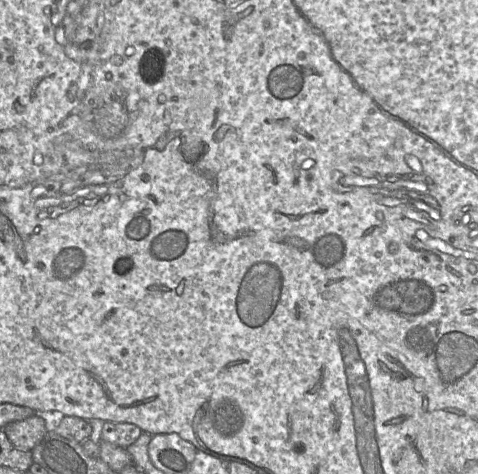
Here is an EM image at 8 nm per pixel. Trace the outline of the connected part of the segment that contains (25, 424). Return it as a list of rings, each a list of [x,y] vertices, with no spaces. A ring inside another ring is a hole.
[[[34,414],[24,420],[7,424],[3,430],[15,448],[31,451],[46,434],[47,420]]]

